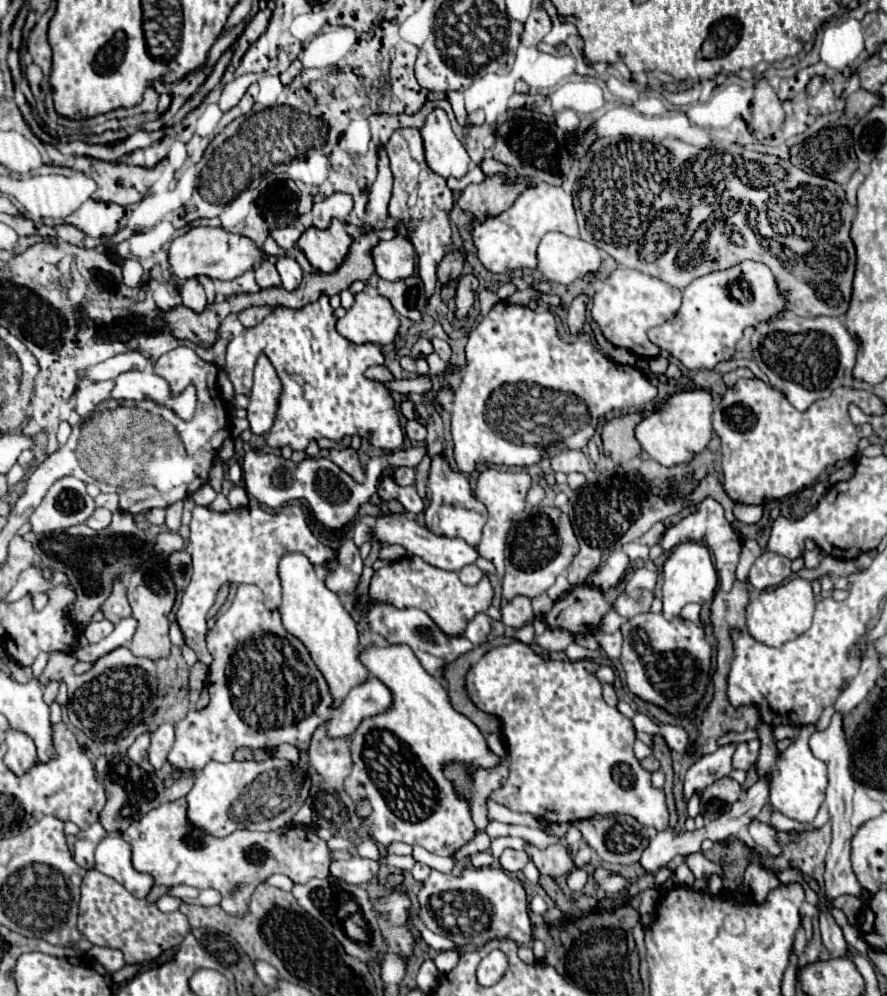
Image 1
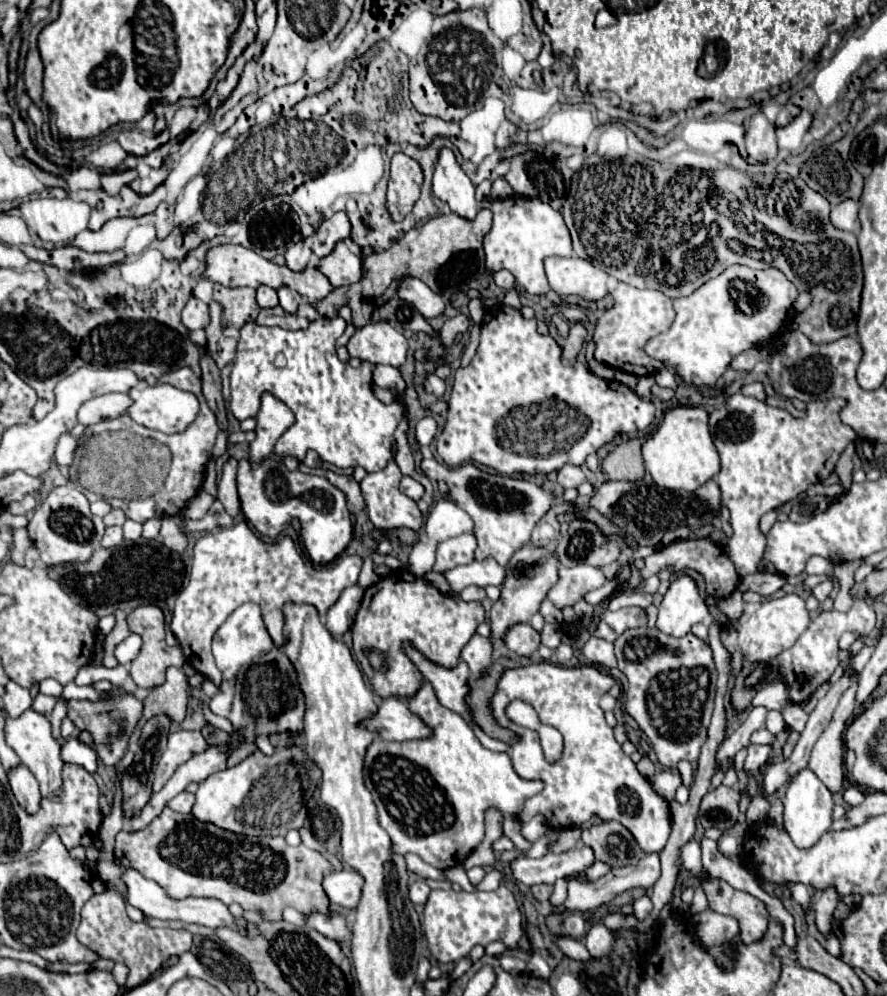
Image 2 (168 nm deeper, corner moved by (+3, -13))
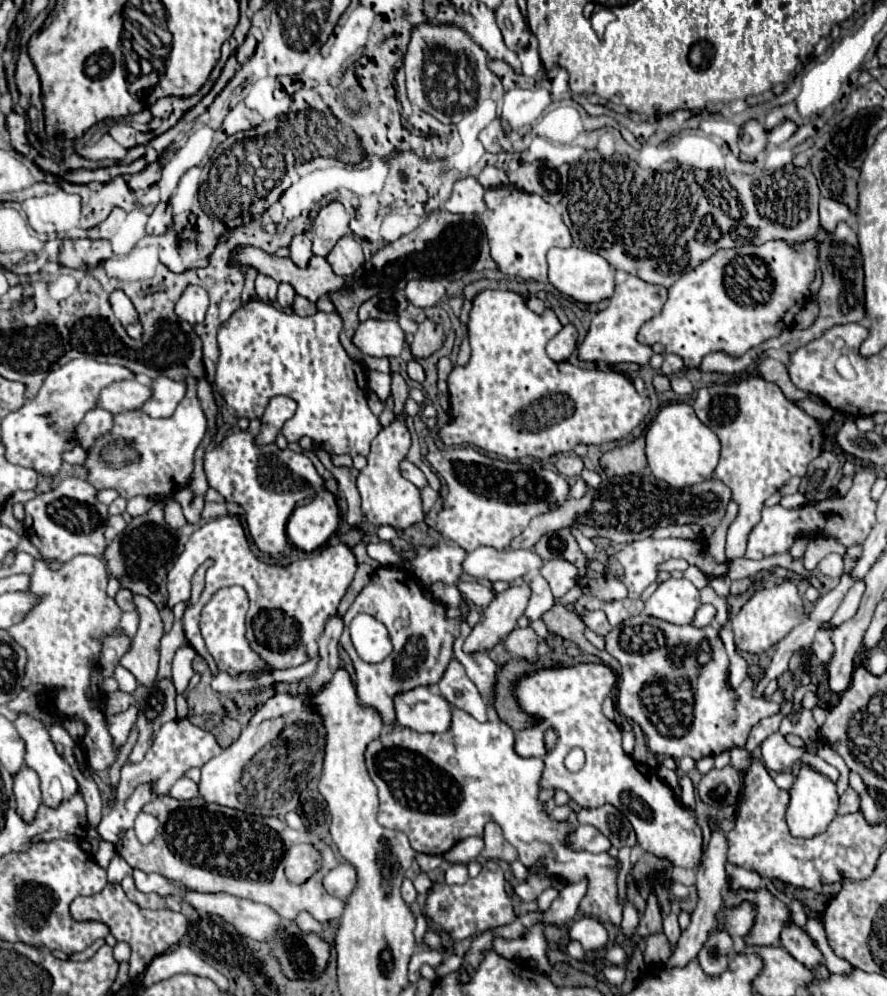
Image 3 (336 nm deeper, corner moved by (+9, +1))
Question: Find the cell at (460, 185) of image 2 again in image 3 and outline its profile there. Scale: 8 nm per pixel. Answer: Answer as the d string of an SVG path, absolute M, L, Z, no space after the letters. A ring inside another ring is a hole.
M463 179L457 181L453 187L453 195L447 201L449 213L459 215L481 215L485 213L485 201L483 201L485 189L479 185L477 179Z

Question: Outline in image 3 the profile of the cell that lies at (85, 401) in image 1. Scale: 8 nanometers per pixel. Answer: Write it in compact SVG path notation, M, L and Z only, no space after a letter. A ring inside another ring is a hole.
M127 379L103 389L99 395L99 407L111 413L127 413L141 409L141 405L145 405L145 401L149 401L151 395L153 391L149 389L149 385L143 385L135 379Z

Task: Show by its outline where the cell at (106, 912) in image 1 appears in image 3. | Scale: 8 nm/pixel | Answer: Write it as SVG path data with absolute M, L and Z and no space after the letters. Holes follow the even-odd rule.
M111 883L101 893L75 897L71 903L71 915L75 917L75 921L101 921L109 927L111 935L117 941L125 941L131 945L131 959L129 959L131 979L137 979L147 969L151 959L155 959L157 955L165 953L169 947L179 943L187 933L187 919L181 913L169 909L157 909L157 911L141 909L139 905L127 899L121 885L111 885Z

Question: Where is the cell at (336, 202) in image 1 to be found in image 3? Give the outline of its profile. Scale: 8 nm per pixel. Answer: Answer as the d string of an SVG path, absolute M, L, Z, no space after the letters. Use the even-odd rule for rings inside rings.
M337 201L323 207L313 223L313 253L327 257L335 243L349 235L349 215Z

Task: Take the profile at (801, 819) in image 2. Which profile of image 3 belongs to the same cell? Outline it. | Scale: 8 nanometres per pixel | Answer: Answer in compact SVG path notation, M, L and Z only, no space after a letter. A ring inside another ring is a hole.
M801 767L789 795L791 795L791 801L787 807L787 825L793 837L803 837L803 839L815 837L817 833L823 833L829 827L829 823L837 817L839 795L837 795L835 783L825 775L813 771L811 767Z

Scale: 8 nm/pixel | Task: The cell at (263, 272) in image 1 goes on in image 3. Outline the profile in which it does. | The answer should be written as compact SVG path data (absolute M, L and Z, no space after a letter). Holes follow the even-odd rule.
M259 275L257 281L255 281L255 289L257 289L257 297L265 303L275 303L275 297L277 297L277 287L279 283L273 281L271 277L267 275Z

